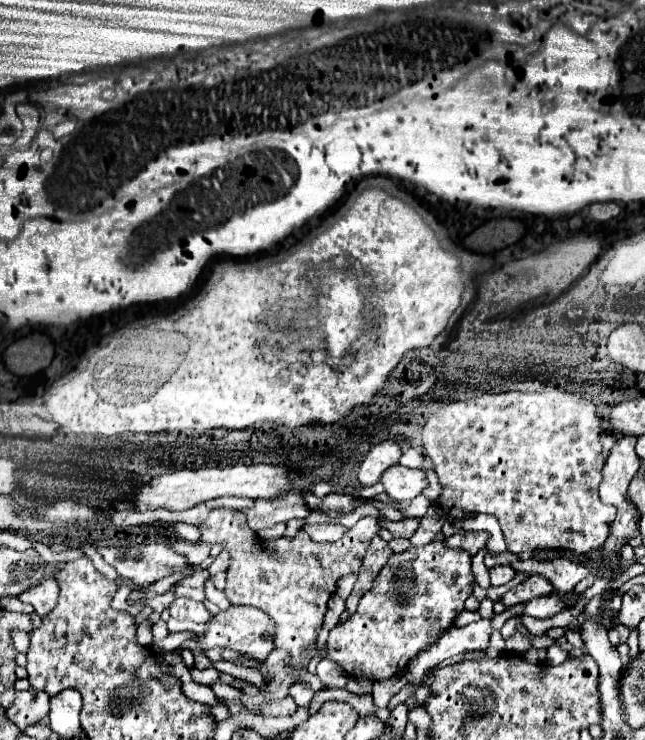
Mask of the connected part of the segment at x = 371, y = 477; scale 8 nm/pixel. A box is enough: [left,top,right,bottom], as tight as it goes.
[359,442,401,486]

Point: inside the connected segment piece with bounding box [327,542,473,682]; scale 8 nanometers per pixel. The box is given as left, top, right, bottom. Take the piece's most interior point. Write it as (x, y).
(415, 598)

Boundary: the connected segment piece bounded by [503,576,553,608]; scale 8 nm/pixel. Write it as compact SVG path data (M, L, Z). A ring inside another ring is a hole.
M529 576L521 584L511 588L509 592L505 592L503 604L509 608L509 606L513 606L517 602L529 602L535 596L545 596L547 592L553 592L553 586L545 578L541 578L541 576Z

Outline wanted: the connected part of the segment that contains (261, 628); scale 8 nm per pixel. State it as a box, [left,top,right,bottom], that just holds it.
[195,606,273,662]

